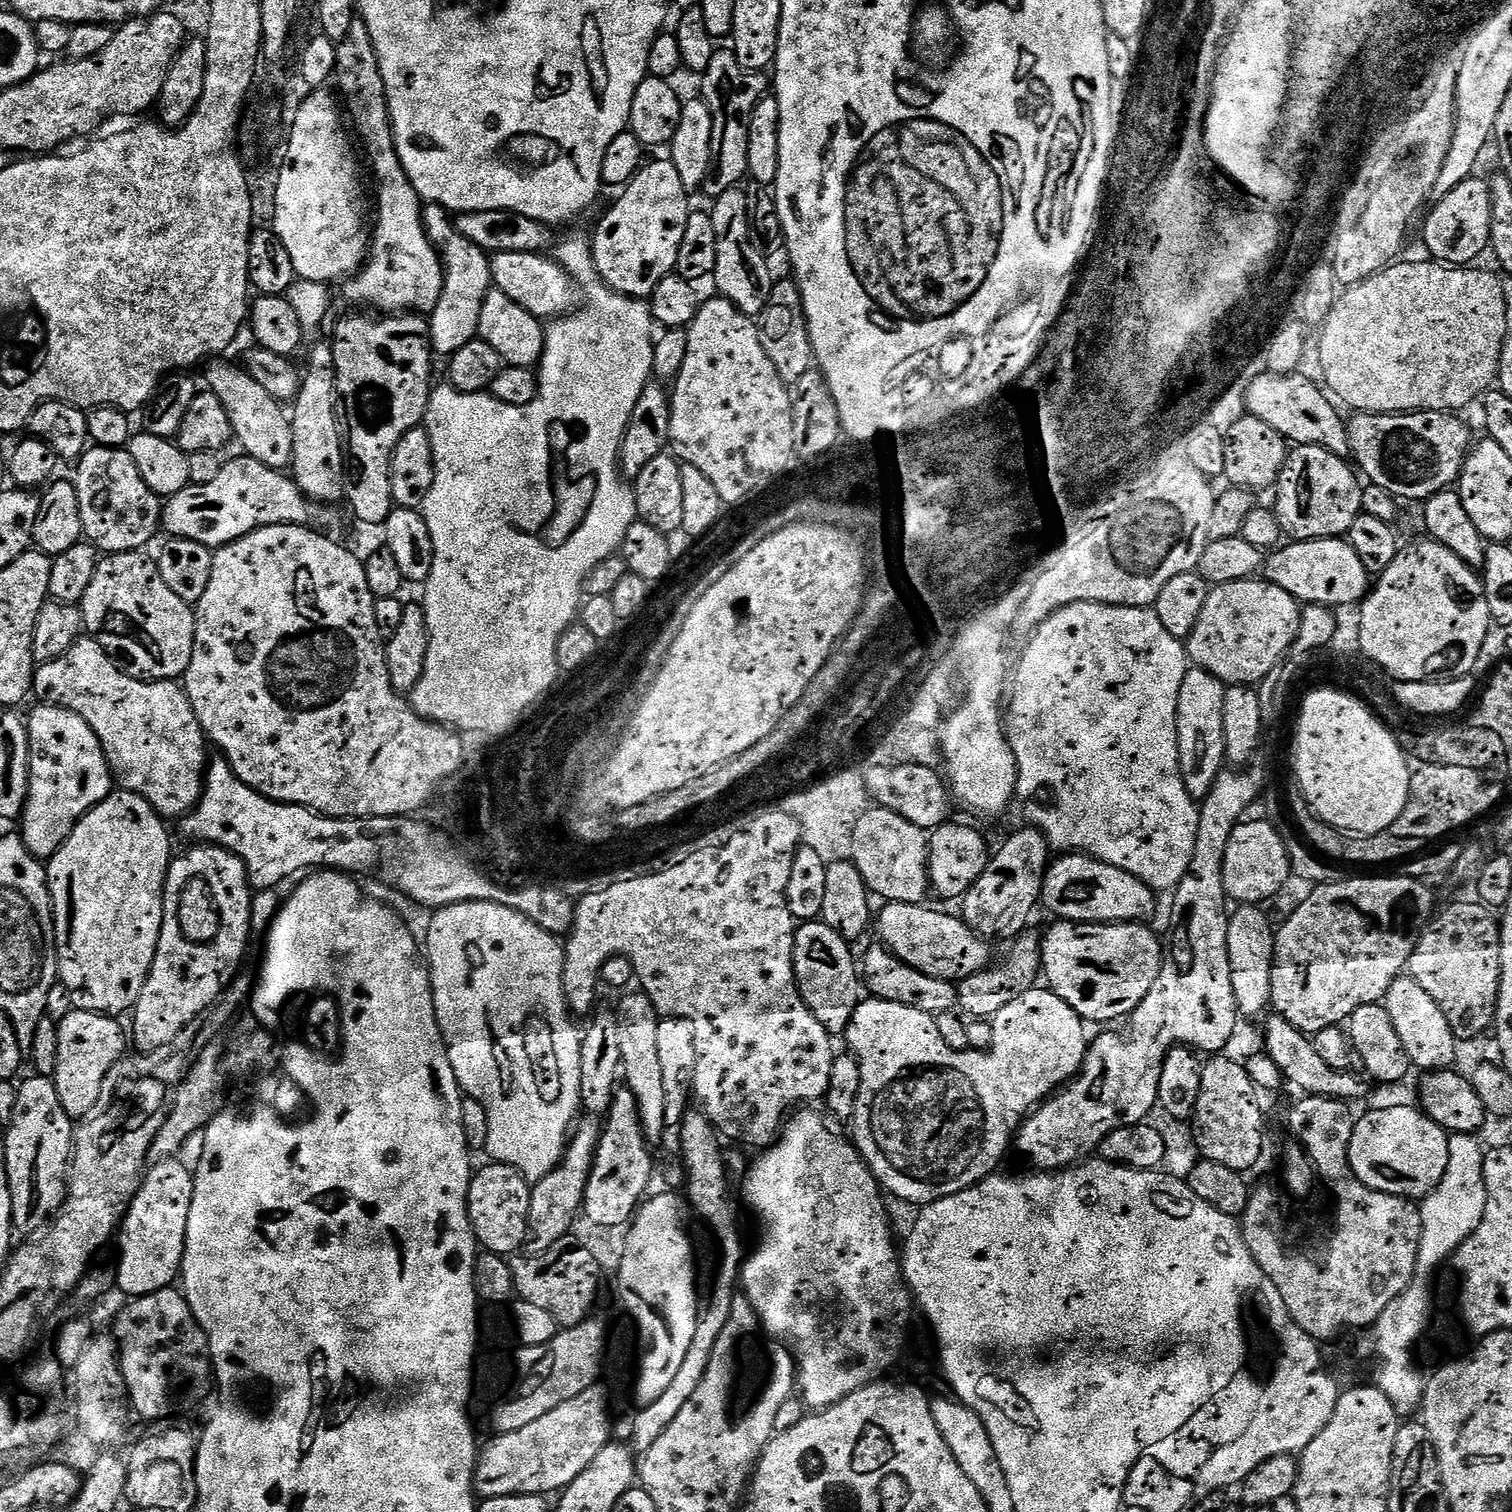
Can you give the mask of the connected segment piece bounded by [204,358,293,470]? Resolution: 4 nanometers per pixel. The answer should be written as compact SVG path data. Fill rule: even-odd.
M214 358L205 365L205 385L225 407L237 445L243 447L241 449L245 455L254 457L264 465L277 470L287 469L293 456L293 428L287 411L283 410L285 407L267 393L264 386L254 381L247 369L224 359Z

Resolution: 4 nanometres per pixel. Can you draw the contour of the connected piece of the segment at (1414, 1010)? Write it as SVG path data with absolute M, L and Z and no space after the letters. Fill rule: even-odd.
M1401 974L1384 995L1382 1003L1386 1014L1390 1014L1390 1022L1394 1022L1394 1030L1398 1030L1398 1038L1402 1038L1409 1061L1415 1067L1417 1064L1420 1070L1451 1069L1456 1064L1458 1041L1450 1030L1450 1022L1446 1022L1446 1014L1442 1014L1438 1002L1434 1002L1434 998L1430 998L1430 994L1426 994L1411 976Z

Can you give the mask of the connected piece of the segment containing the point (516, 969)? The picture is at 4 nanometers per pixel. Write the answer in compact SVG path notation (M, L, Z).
M469 900L466 904L451 904L445 908L439 909L435 913L436 916L432 920L432 925L428 928L428 948L426 944L426 964L430 969L432 978L432 997L434 998L434 1006L436 1007L436 1017L438 1018L438 1026L440 1033L444 1036L444 1045L448 1048L448 1057L450 1058L450 1066L454 1066L454 1074L460 1083L460 1091L464 1093L469 1100L477 1100L482 1102L482 1106L486 1110L486 1118L490 1118L490 1134L488 1135L487 1155L492 1156L491 1159L498 1164L508 1164L514 1170L518 1170L529 1182L535 1182L546 1178L546 1174L550 1174L560 1163L560 1159L564 1157L564 1153L568 1147L570 1133L573 1131L574 1125L577 1123L578 1115L581 1111L580 1107L580 1091L582 1090L582 1039L581 1029L576 1029L577 1021L568 1010L568 1003L564 997L564 944L555 936L548 935L546 930L542 930L542 926L538 926L530 918L526 918L521 912L516 912L512 908L507 908L504 904L495 904L493 900Z

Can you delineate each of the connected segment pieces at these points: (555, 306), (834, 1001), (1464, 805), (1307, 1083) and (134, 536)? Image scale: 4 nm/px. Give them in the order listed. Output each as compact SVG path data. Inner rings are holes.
M539 252L495 253L491 257L492 283L506 298L514 298L522 310L541 318L563 318L578 308L578 285L551 255ZM548 316L548 317L547 317Z
M804 922L797 927L792 955L796 984L810 1014L814 1014L814 1018L826 1026L833 1038L843 1037L847 1033L850 1018L854 1018L856 1007L862 999L862 976L858 971L858 960L852 957L848 948L851 948L849 941L843 940L823 922Z
M1409 759L1408 769L1408 801L1390 829L1398 838L1422 838L1425 842L1432 842L1486 815L1500 800L1499 786L1487 784L1485 773L1478 770L1462 770L1462 766L1434 766L1414 759Z
M1272 1014L1267 1017L1268 1025L1264 1028L1264 1044L1266 1054L1277 1064L1284 1073L1285 1081L1296 1088L1301 1088L1301 1093L1310 1096L1325 1096L1335 1100L1353 1102L1359 1096L1367 1097L1370 1088L1363 1084L1361 1077L1351 1070L1343 1072L1334 1070L1334 1066L1326 1066L1325 1060L1320 1057L1318 1050L1314 1050L1311 1039L1305 1033L1299 1032L1286 1018Z
M92 446L75 465L74 483L78 494L78 514L82 518L87 543L101 553L138 552L162 528L162 500L142 482L134 458L124 448Z

